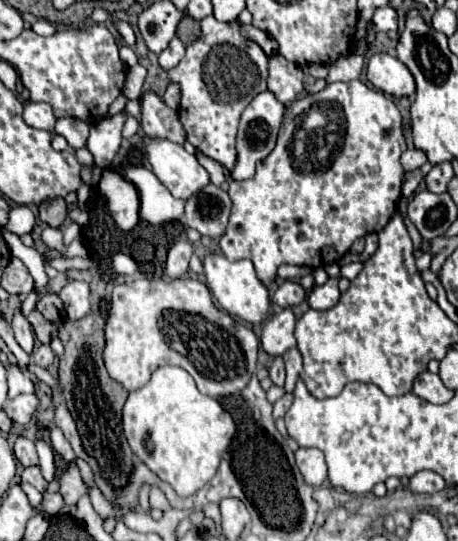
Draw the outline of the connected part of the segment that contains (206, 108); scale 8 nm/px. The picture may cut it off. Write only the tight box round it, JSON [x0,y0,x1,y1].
[167,16,269,170]

